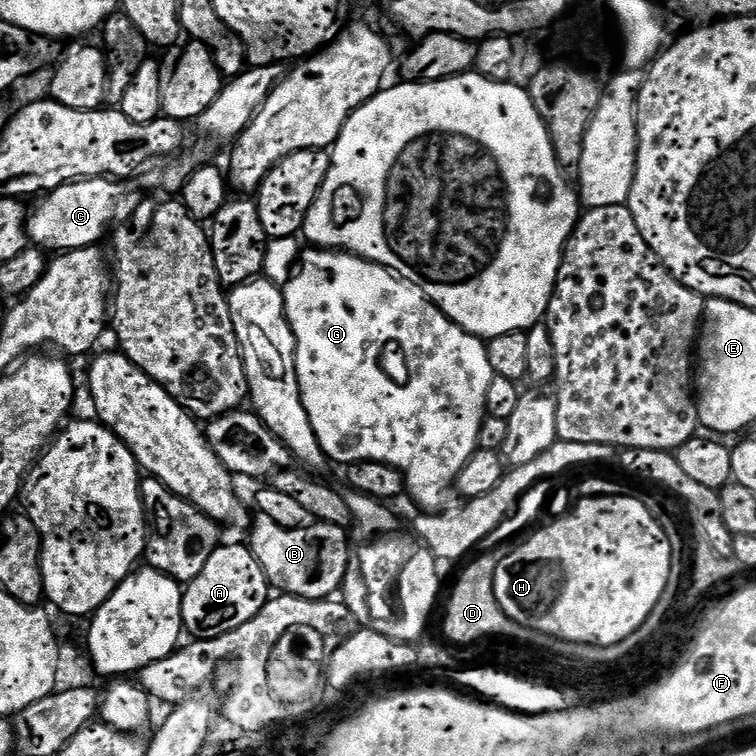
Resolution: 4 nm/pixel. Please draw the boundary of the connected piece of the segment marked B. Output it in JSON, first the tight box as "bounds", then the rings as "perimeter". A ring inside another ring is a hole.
{"bounds":[250,515,350,601],"perimeter":[[[257,515],[255,519],[252,524],[250,547],[254,558],[258,558],[258,566],[262,566],[273,589],[278,588],[276,590],[281,593],[300,596],[302,599],[319,601],[335,597],[343,589],[344,575],[348,572],[350,563],[350,536],[341,525],[312,522],[303,528],[283,528],[262,515]]]}

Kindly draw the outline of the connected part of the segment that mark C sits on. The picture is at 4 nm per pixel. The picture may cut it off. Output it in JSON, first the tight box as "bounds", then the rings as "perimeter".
{"bounds":[27,176,120,254],"perimeter":[[[89,176],[86,180],[71,180],[47,193],[41,199],[44,201],[27,213],[29,241],[44,250],[53,248],[56,254],[99,245],[120,204],[120,188],[116,184],[119,183],[115,179],[106,176]]]}

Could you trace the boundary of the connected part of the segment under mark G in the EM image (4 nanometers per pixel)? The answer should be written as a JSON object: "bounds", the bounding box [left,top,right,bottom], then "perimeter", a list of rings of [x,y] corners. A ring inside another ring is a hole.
{"bounds":[282,246,493,509],"perimeter":[[[315,246],[301,251],[292,276],[288,283],[283,285],[282,291],[286,318],[294,330],[296,339],[296,373],[302,394],[302,406],[306,406],[306,414],[310,414],[310,426],[314,426],[314,434],[318,434],[318,442],[328,455],[329,461],[336,463],[337,460],[341,466],[363,460],[386,462],[404,475],[407,495],[409,497],[412,495],[424,507],[421,509],[443,509],[446,504],[444,499],[447,498],[448,491],[450,493],[453,491],[462,466],[466,466],[468,459],[478,451],[478,430],[486,415],[484,410],[486,390],[490,390],[490,382],[493,378],[487,343],[481,337],[462,330],[462,326],[458,326],[449,316],[442,314],[440,307],[418,286],[414,286],[414,282],[403,280],[389,268],[363,260],[361,256],[354,256],[351,252]]]}

